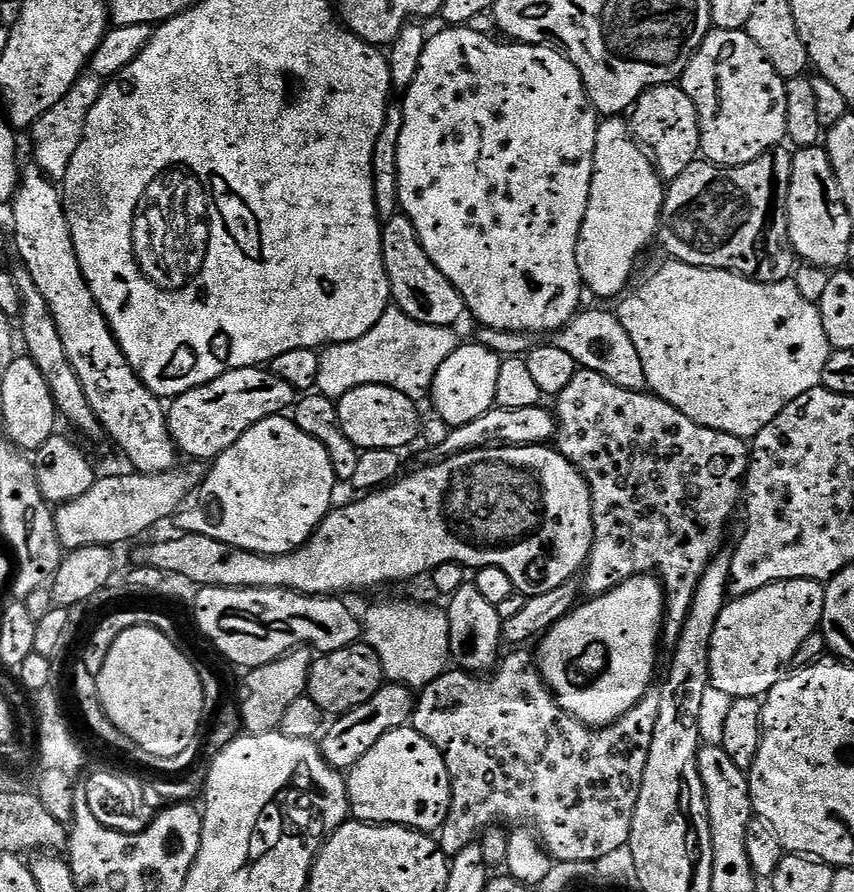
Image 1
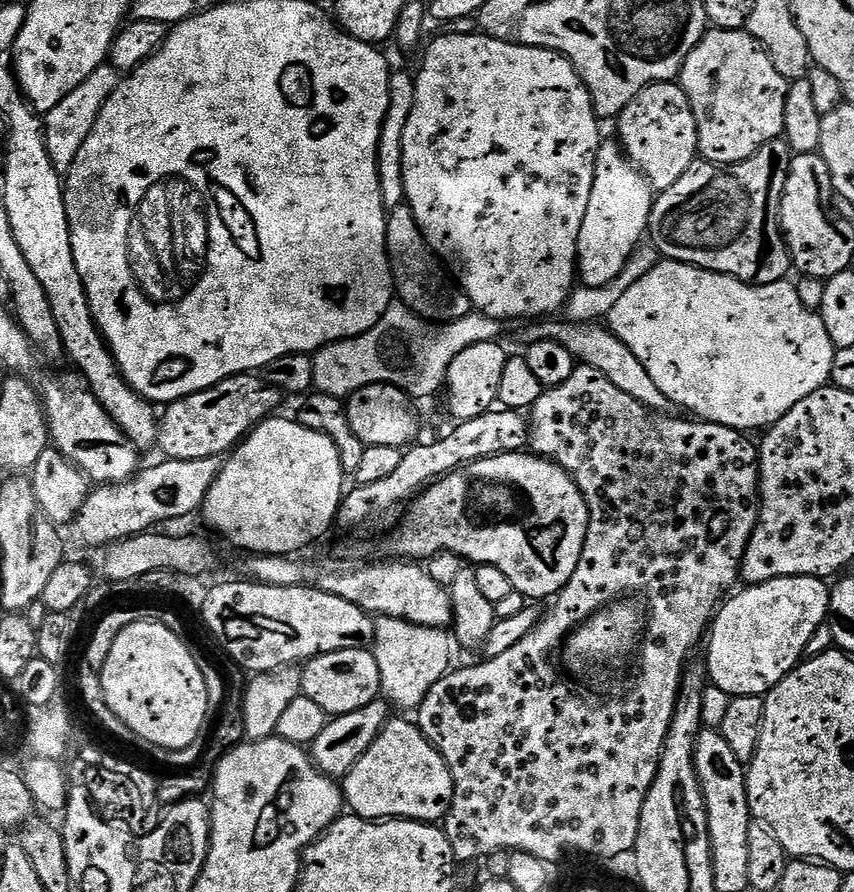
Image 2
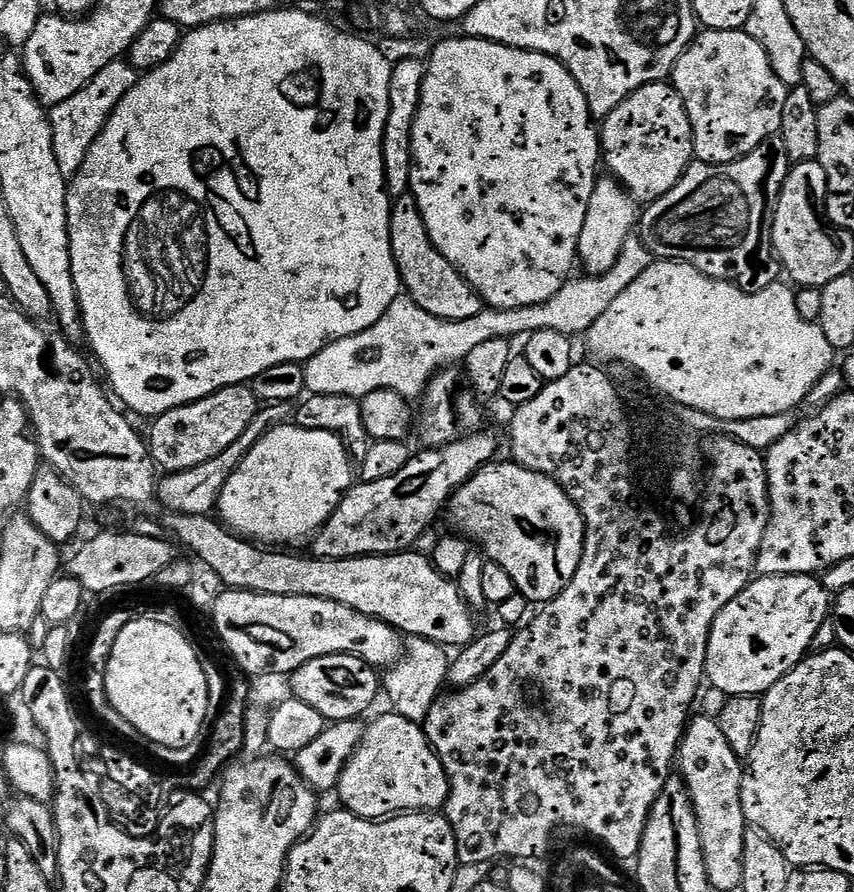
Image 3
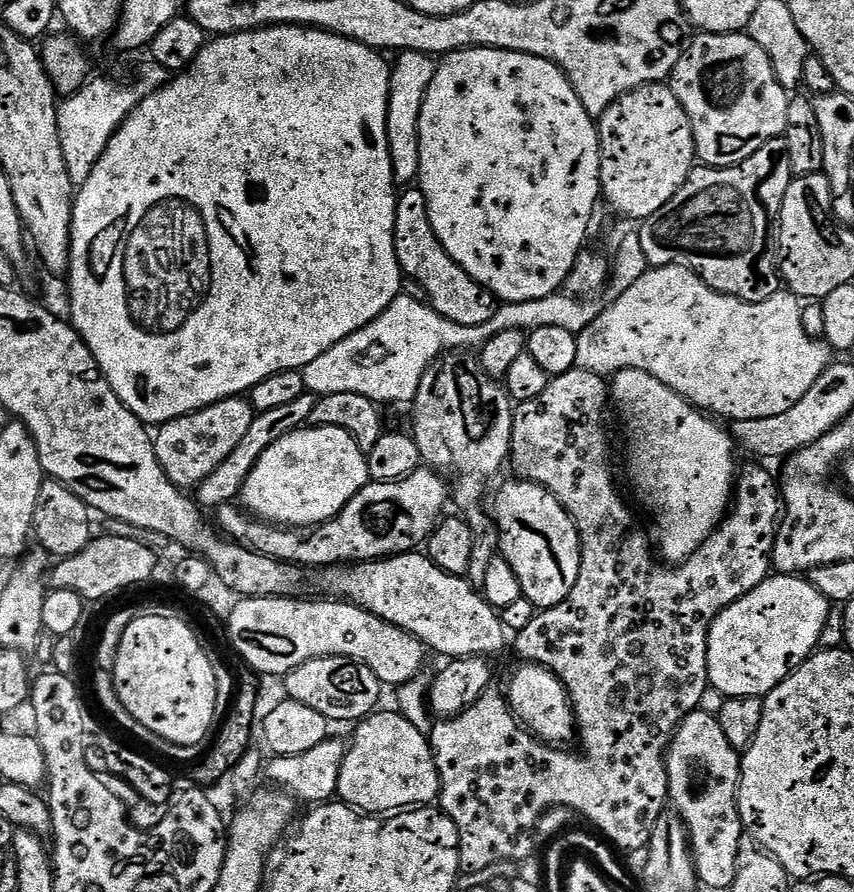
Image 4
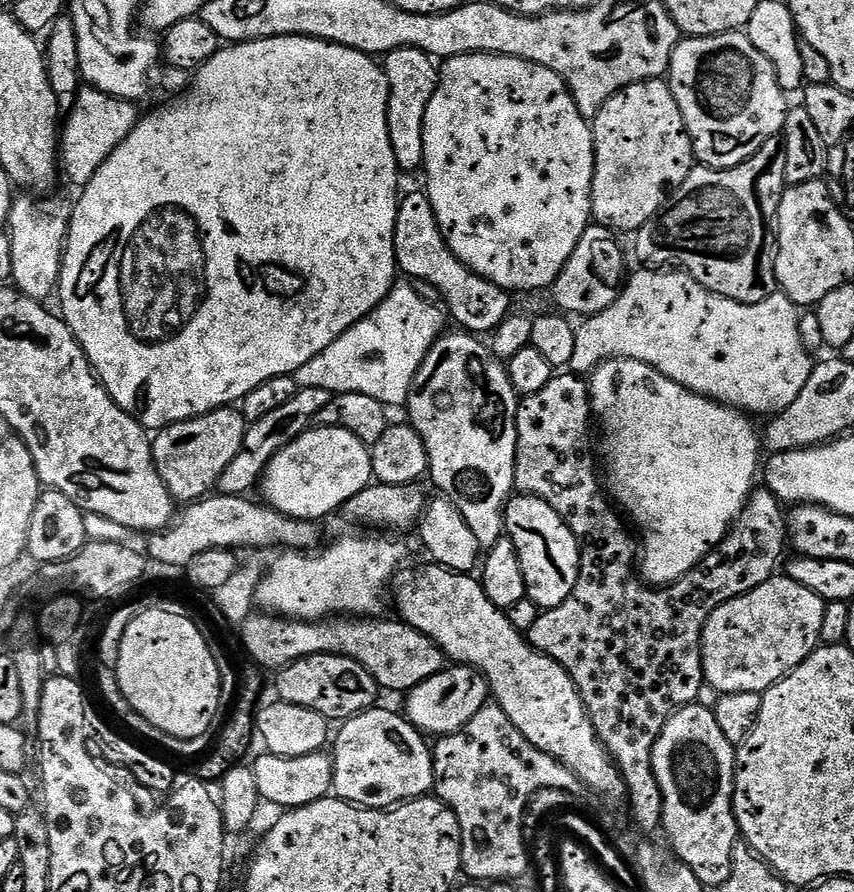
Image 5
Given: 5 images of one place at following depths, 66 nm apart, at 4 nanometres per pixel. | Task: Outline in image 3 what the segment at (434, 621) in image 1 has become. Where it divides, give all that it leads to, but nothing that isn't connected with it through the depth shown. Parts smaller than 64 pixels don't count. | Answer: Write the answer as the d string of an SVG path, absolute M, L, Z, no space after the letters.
M414 636L403 641L404 651L399 660L387 669L382 676L382 692L392 703L391 711L410 722L423 725L430 706L442 695L448 678L450 656L441 645L430 642L421 636Z

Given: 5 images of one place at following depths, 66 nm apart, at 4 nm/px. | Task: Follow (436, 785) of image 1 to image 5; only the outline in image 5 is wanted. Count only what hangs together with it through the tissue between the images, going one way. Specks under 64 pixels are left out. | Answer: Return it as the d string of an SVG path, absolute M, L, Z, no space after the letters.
M373 706L366 712L359 712L339 725L340 733L335 733L336 749L331 749L332 787L335 795L349 804L358 804L361 808L387 810L395 805L427 796L433 791L432 753L427 739L409 724L399 711L387 712L381 706Z

